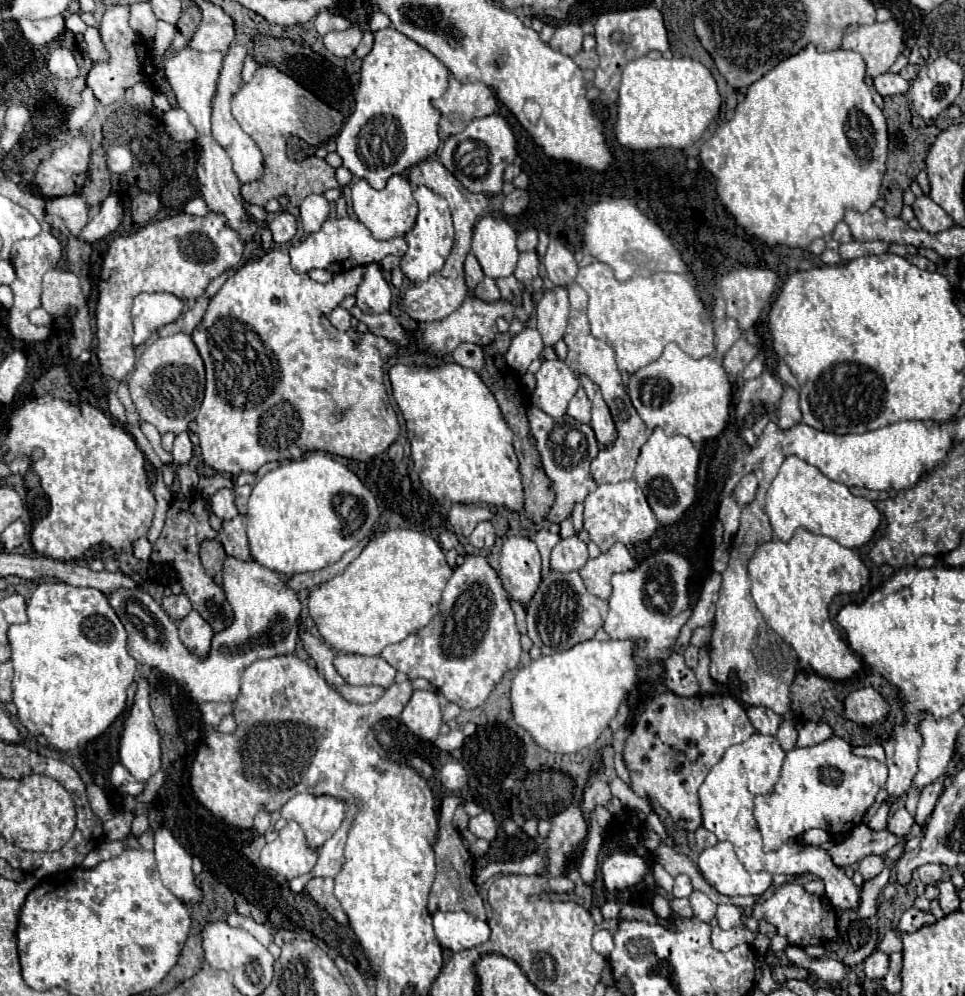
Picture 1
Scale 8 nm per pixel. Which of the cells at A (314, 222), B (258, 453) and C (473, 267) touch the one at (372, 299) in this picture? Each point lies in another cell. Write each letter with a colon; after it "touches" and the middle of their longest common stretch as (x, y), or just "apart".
A: apart
B: touches (360, 281)
C: apart

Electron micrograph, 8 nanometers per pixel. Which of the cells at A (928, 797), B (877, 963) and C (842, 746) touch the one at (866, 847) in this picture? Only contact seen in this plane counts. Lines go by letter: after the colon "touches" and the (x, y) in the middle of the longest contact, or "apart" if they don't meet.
A: apart
B: apart
C: touches (850, 831)

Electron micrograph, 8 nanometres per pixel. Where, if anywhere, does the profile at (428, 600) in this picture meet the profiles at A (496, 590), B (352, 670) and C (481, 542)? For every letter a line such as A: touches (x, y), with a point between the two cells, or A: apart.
A: touches (424, 625)
B: touches (358, 654)
C: apart

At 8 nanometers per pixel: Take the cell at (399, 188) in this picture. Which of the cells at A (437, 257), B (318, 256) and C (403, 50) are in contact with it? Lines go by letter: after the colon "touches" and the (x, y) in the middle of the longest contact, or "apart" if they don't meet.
A: touches (417, 211)
B: touches (373, 235)
C: touches (385, 182)

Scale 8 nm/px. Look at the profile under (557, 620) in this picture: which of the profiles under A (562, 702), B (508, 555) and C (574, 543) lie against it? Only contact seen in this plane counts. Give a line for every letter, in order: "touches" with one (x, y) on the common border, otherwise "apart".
A: touches (569, 648)
B: touches (534, 593)
C: touches (564, 572)

